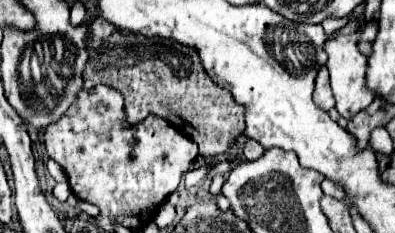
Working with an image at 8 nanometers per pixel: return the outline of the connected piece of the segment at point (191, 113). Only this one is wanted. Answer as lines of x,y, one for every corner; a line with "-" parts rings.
94,20
90,24
92,28
92,40
90,40
90,60
88,68
84,68
84,88
94,88
98,84
106,84
110,88
116,88
124,96
124,112
128,116
130,124
138,124
148,114
156,114
164,120
168,120
178,132
184,132
188,138
196,140
200,146
200,154
204,158
214,158
220,154
226,154
232,142
244,132
244,108
234,102
232,94
220,86
204,72
204,66
200,62
198,50
192,46
180,46
174,40
164,38
144,38
140,34
122,34
116,32
112,24
106,20

